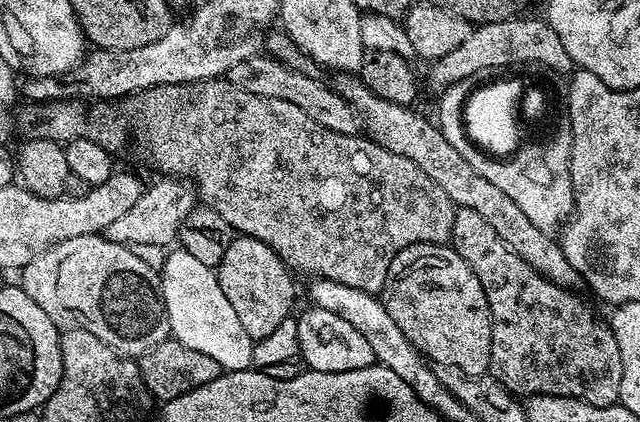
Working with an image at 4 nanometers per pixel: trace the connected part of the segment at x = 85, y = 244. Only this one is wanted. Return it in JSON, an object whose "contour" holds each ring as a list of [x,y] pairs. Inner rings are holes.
{"contour":[[[89,234],[88,236],[72,236],[72,240],[64,240],[48,248],[48,252],[36,256],[36,260],[22,267],[20,285],[25,294],[32,296],[32,300],[36,300],[36,304],[40,304],[44,312],[48,312],[50,318],[65,324],[70,314],[75,314],[79,318],[81,329],[92,332],[92,336],[99,338],[101,334],[106,334],[102,318],[98,316],[98,310],[96,310],[100,288],[104,280],[108,278],[108,274],[114,270],[114,266],[120,266],[124,258],[126,258],[128,270],[148,274],[148,278],[152,278],[154,271],[152,267],[140,256],[136,256],[129,245],[110,242],[102,234]],[[92,318],[94,318],[94,328],[90,326]]]}

